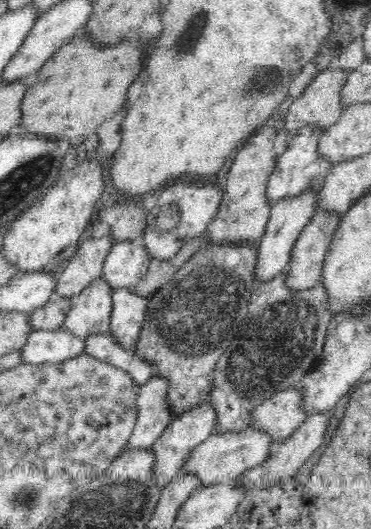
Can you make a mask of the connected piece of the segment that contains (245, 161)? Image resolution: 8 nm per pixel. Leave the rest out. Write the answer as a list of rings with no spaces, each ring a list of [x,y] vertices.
[[[264,128],[260,134],[250,136],[246,146],[234,156],[228,174],[224,176],[223,195],[216,216],[207,224],[201,238],[204,244],[218,247],[248,245],[257,250],[265,224],[270,216],[270,204],[265,200],[266,185],[274,170],[275,160],[273,143],[279,138],[275,128]]]

